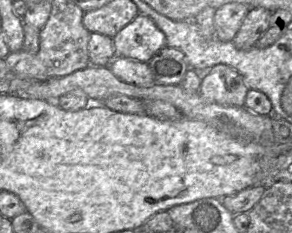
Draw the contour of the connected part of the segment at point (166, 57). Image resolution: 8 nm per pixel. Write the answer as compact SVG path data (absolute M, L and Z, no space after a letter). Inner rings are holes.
M168 45L157 51L148 65L159 85L180 85L189 68L184 53Z

